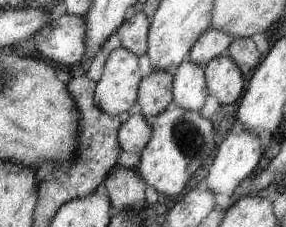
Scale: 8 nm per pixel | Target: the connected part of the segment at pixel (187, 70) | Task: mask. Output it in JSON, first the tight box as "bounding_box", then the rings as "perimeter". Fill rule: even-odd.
{"bounding_box":[174,58,208,111],"perimeter":[[[190,58],[183,62],[174,72],[176,107],[188,111],[200,111],[208,97],[205,65],[196,65]]]}

